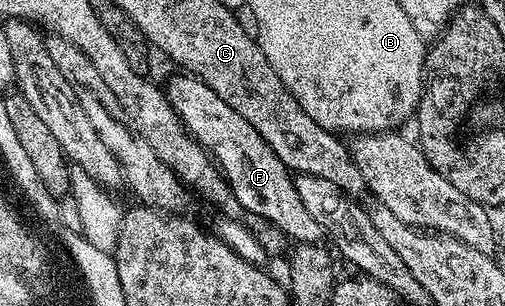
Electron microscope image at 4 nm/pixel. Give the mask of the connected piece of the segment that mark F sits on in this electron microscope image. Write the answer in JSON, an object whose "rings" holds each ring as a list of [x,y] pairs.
{"rings":[[[191,73],[176,74],[180,75],[174,76],[166,86],[168,100],[172,102],[189,135],[212,156],[241,208],[249,211],[249,216],[273,223],[289,240],[296,239],[292,241],[297,244],[320,243],[326,235],[324,227],[314,219],[306,205],[302,205],[293,172],[276,156],[262,133],[258,133],[258,129],[254,129],[254,125],[250,125],[242,113],[230,109],[230,105],[226,105],[226,101],[222,101],[222,97],[218,97],[210,85]]]}

